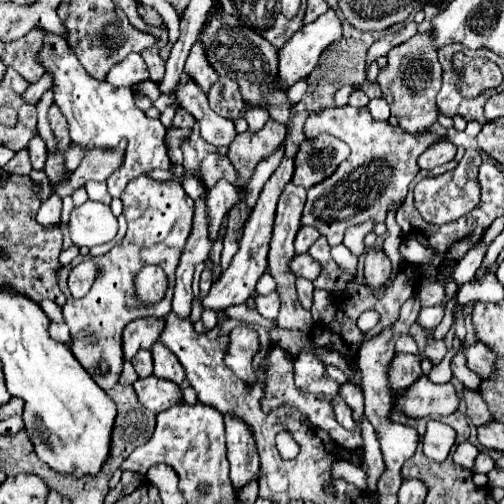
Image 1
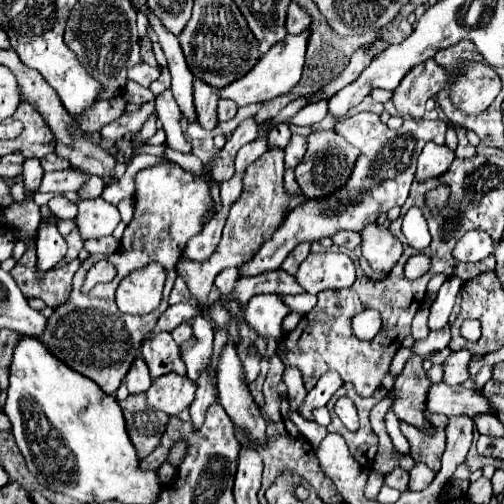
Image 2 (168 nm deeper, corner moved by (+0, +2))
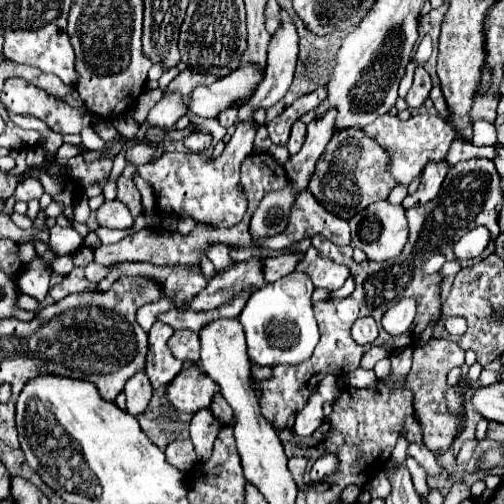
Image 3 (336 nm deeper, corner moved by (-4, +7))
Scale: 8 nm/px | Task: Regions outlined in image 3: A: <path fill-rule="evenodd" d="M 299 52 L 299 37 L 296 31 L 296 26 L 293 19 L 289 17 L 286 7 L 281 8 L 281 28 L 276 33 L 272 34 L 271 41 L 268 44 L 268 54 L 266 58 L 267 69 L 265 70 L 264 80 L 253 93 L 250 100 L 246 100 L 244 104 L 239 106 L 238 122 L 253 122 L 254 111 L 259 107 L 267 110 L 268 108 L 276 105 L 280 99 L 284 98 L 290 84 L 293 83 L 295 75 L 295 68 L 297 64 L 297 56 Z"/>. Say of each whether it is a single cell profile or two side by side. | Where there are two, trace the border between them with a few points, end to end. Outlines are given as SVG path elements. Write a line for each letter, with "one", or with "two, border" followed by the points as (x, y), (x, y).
A: one

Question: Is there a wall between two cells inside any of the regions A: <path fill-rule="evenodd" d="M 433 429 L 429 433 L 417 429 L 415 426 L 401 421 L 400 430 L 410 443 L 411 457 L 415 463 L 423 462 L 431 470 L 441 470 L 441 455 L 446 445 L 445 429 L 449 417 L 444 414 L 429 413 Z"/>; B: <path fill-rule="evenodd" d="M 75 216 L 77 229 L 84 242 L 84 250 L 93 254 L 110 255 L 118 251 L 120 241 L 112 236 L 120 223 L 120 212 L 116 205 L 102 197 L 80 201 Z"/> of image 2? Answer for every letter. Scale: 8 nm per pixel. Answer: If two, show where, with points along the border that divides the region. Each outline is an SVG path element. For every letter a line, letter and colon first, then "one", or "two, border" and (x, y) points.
A: one
B: two, border (111, 234), (100, 238), (92, 237), (84, 240)

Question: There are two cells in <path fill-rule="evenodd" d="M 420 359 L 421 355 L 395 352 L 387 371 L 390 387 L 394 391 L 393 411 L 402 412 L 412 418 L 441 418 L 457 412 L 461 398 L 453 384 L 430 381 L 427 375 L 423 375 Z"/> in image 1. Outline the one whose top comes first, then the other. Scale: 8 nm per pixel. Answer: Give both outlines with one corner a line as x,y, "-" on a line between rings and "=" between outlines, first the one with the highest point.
395,352
387,371
390,387
394,392
404,393
405,388
423,375
420,359
421,355
=
422,375
404,393
393,393
393,411
412,418
441,418
457,412
460,396
453,384
434,383

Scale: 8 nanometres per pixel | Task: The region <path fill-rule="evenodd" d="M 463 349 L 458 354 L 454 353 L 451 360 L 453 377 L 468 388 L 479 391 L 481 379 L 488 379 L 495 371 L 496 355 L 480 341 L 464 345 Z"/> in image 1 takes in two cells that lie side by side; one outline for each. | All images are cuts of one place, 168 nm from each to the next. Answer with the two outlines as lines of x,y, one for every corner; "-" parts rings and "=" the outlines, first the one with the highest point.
476,341
474,344
463,346
462,353
466,358
466,363
470,370
474,371
480,379
488,379
495,371
494,352
484,345
483,342
=
458,352
458,354
454,353
454,357
451,360
451,369
453,377
460,380
463,385
472,388
472,390
479,391
481,379
474,371
468,368
466,358
462,352

